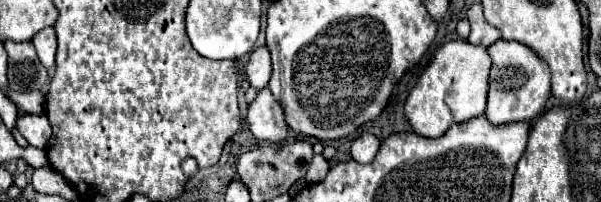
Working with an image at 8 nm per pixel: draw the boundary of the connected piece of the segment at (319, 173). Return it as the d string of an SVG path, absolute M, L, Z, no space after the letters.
M315 156L313 162L311 162L311 166L309 166L309 170L307 170L305 180L307 180L309 184L321 182L321 180L327 176L327 172L329 172L329 162L327 162L323 156Z

